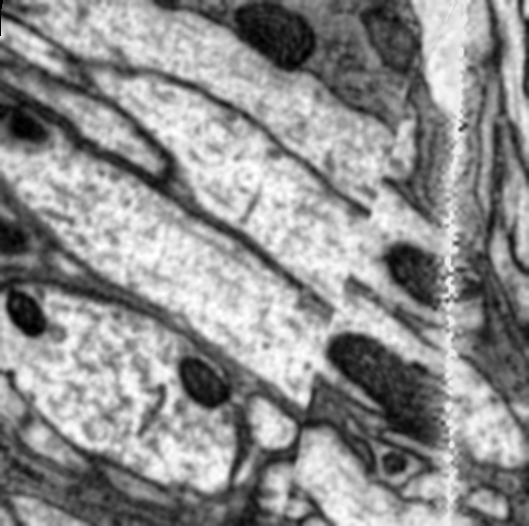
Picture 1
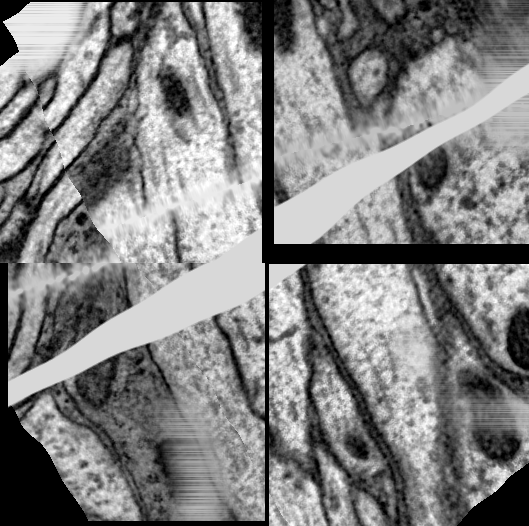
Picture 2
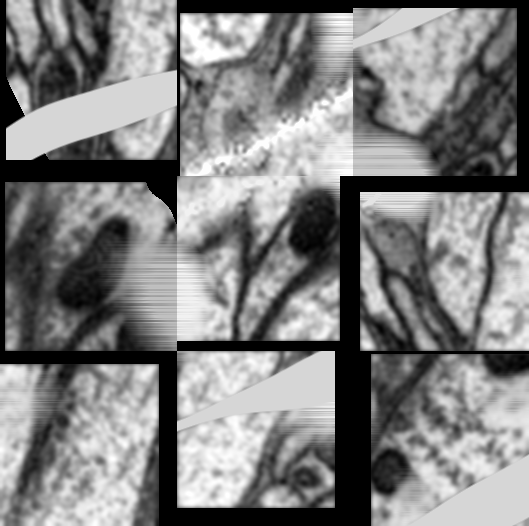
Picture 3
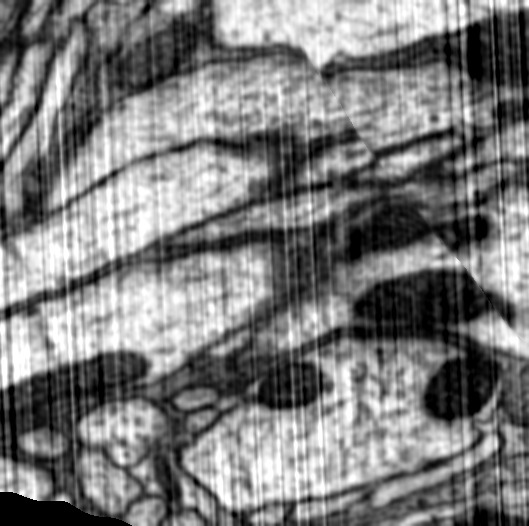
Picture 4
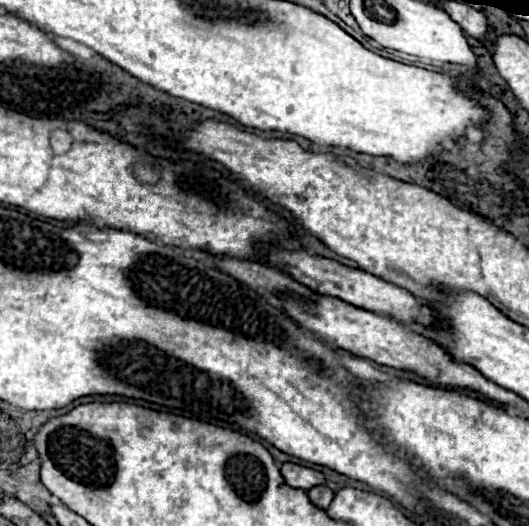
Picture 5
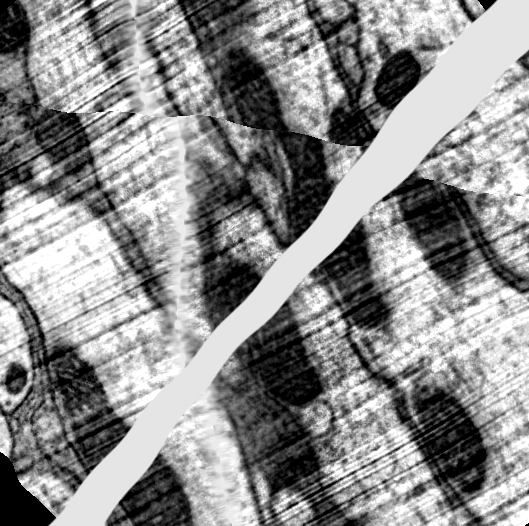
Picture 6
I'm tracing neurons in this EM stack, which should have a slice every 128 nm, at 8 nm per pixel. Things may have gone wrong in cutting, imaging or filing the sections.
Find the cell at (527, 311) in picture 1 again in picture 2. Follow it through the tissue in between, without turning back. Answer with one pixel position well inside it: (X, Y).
(67, 141)

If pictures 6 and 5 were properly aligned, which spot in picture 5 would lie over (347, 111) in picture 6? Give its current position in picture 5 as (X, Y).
(270, 435)

